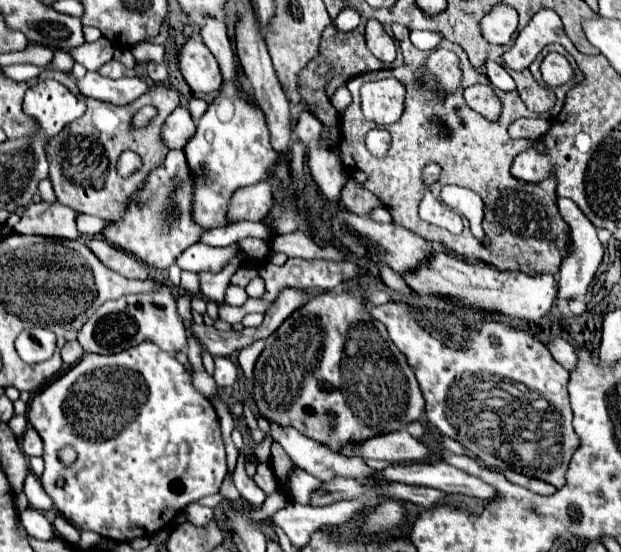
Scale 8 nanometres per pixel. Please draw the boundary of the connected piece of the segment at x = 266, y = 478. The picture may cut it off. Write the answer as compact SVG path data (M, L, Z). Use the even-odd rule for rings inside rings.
M258 463L256 473L252 478L266 495L277 490L277 481L273 470L268 463Z

